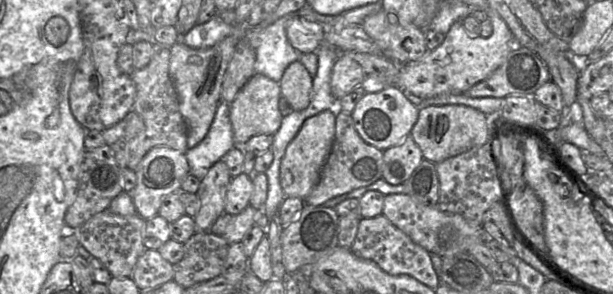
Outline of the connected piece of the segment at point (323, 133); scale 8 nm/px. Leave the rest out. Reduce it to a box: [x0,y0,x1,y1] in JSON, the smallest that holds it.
[280,109,336,200]

